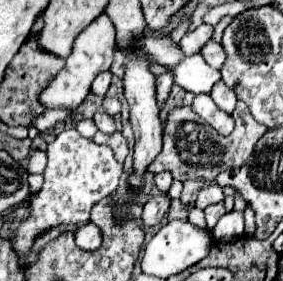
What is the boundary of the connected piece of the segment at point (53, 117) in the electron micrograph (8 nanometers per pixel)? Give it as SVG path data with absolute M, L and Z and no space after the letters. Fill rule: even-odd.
M43 111L41 115L37 115L33 119L33 127L37 127L39 131L49 131L55 123L63 123L67 117L71 117L71 113L65 111Z

